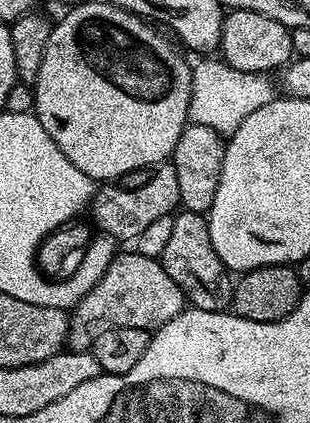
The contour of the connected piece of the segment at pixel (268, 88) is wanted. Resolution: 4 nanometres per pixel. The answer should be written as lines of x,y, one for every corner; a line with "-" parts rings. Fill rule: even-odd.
199,59
191,65
191,94
187,120
192,125
213,127
213,131
230,135
265,103
274,101
277,89
271,86
271,77
261,73
237,71
222,59

